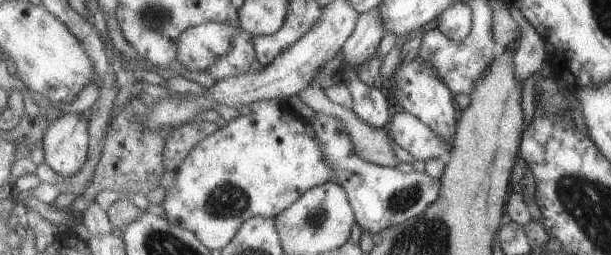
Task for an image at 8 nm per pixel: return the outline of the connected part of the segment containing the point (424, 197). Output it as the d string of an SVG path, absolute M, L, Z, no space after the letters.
M317 114L312 126L318 134L318 140L324 146L324 154L332 160L332 166L336 170L332 174L331 182L341 184L348 192L352 208L356 212L357 224L362 232L368 230L378 238L380 232L388 226L407 222L410 218L422 214L440 196L442 181L432 178L426 172L418 173L412 170L410 174L404 174L395 167L372 164L360 158L354 152L354 144L342 120L326 114Z

